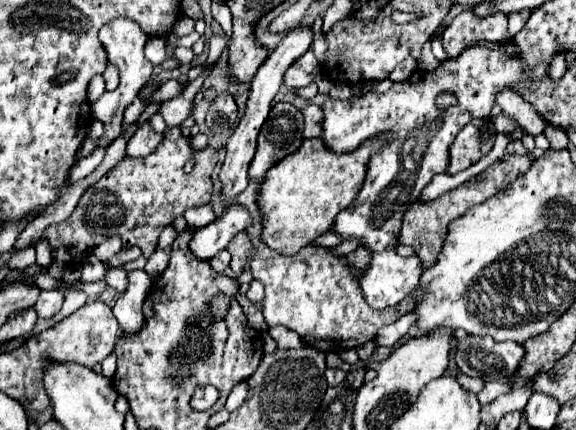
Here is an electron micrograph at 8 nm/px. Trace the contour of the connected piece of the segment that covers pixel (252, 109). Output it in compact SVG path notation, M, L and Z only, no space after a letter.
M297 28L297 30L291 30L289 34L283 36L283 40L279 42L279 46L267 56L267 60L259 66L255 78L251 80L251 92L249 92L249 100L247 100L247 108L245 108L245 114L239 122L239 126L235 128L235 132L231 134L229 142L227 142L227 158L225 158L225 164L221 168L221 184L223 184L223 190L221 190L221 198L223 200L229 200L233 196L239 196L247 184L249 184L249 178L247 178L247 170L249 170L249 164L255 156L255 148L257 148L257 134L271 110L271 102L275 98L275 94L279 92L279 86L283 84L283 76L287 72L287 68L301 56L309 50L311 46L311 38L313 38L313 30L311 28Z

